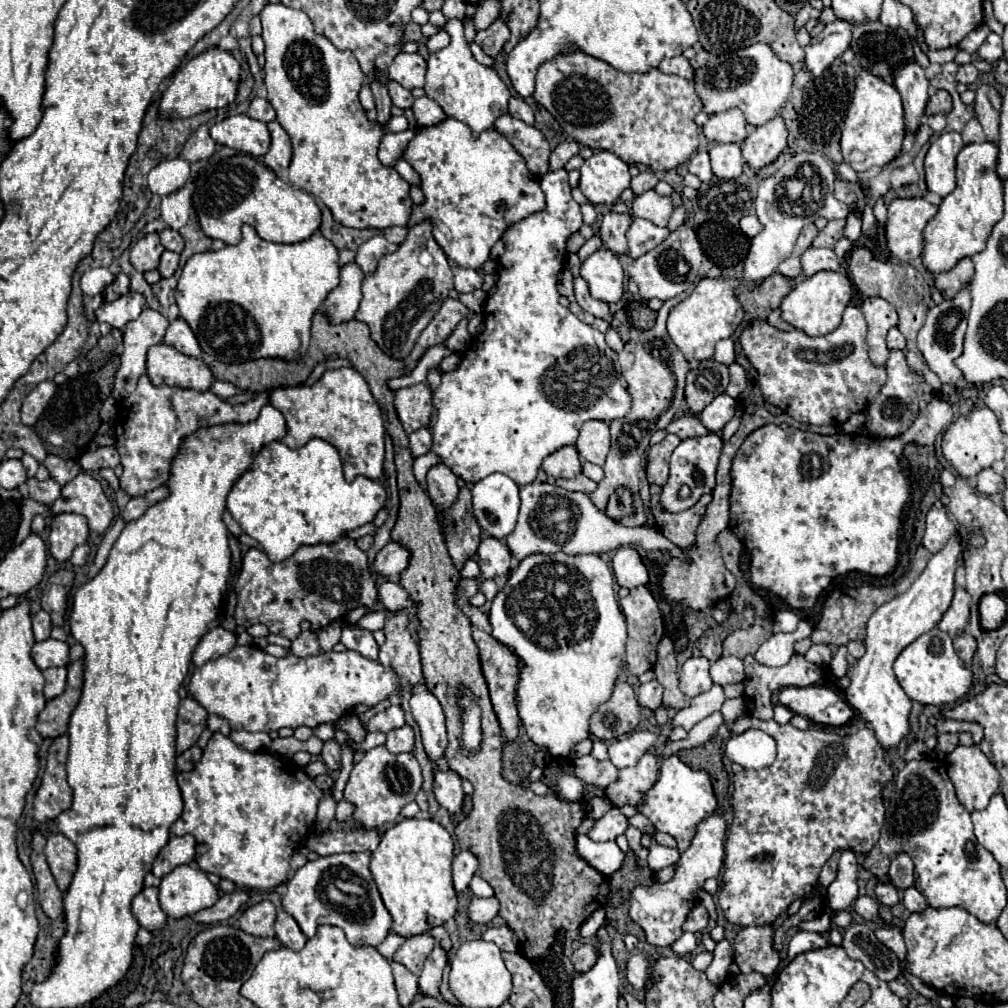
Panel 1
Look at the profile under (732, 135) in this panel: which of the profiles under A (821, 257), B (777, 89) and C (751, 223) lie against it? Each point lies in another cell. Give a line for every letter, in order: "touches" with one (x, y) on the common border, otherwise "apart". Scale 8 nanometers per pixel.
A: apart
B: touches (730, 109)
C: apart

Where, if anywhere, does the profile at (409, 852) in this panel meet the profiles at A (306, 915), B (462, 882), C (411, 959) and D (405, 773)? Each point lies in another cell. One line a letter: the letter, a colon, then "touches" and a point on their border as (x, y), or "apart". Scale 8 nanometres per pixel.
A: touches (379, 893)
B: touches (452, 876)
C: touches (418, 935)
D: touches (392, 824)

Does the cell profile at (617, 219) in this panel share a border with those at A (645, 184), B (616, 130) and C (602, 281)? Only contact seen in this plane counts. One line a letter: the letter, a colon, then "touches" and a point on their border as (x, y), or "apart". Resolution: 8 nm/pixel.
A: apart
B: apart
C: touches (608, 249)

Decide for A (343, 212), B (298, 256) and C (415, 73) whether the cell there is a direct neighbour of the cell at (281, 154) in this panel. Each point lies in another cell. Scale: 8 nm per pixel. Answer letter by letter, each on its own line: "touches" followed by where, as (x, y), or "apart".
A: touches (290, 142)
B: apart
C: apart

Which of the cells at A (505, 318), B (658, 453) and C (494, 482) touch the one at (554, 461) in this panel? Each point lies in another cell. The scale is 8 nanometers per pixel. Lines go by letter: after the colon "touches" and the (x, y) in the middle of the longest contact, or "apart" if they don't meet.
A: touches (553, 452)
B: apart
C: apart

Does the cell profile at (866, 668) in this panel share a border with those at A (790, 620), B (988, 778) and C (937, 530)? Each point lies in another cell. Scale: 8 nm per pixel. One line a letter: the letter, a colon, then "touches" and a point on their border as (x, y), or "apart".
A: apart
B: apart
C: touches (945, 544)

